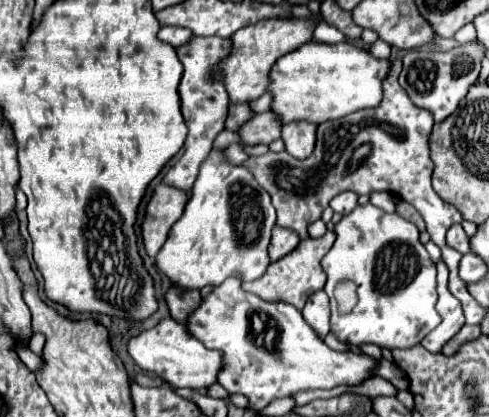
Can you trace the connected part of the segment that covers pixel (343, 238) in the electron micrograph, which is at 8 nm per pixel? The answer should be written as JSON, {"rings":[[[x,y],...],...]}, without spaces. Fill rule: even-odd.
{"rings":[[[366,204],[358,206],[354,212],[346,214],[336,224],[336,242],[330,252],[322,260],[322,268],[328,274],[324,292],[330,298],[332,316],[330,316],[330,332],[340,340],[354,346],[360,344],[376,344],[380,348],[396,350],[396,348],[412,348],[422,342],[426,334],[430,334],[440,324],[440,314],[436,312],[436,264],[430,260],[426,248],[418,240],[418,228],[400,218],[396,212],[386,214],[384,210]],[[350,280],[356,284],[358,302],[350,312],[338,312],[338,304],[334,298],[334,288]]]}

